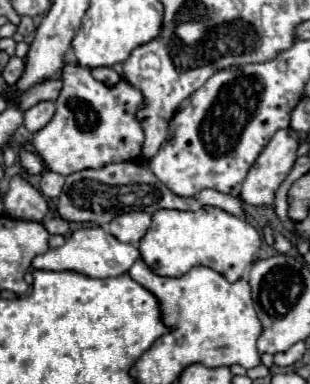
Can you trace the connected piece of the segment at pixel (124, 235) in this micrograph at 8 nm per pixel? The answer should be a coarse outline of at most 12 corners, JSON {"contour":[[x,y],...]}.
{"contour":[[140,211],[118,215],[110,233],[124,243],[138,243],[152,223]]}

